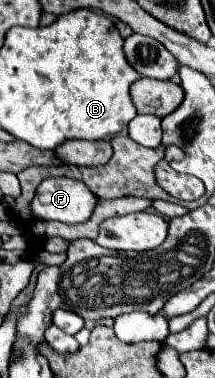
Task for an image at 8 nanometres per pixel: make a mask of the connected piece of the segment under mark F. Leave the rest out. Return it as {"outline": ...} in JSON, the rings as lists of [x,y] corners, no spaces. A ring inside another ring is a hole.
{"outline":[[[51,176],[37,186],[31,210],[43,220],[79,224],[91,218],[95,204],[97,196],[83,182],[63,176]]]}

